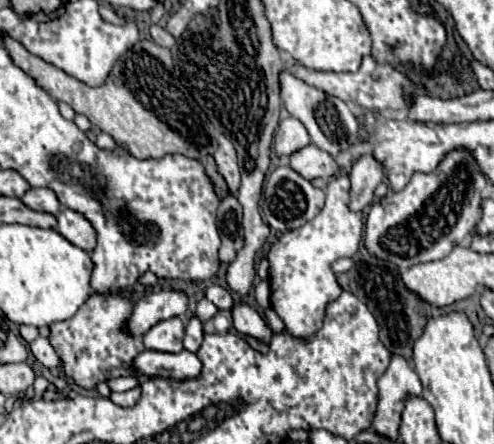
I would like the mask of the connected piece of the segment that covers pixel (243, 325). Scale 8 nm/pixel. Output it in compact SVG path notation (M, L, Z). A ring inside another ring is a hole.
M236 301L231 312L233 327L236 327L240 333L252 335L252 337L262 339L262 341L266 341L266 343L270 341L272 331L270 331L270 327L264 323L264 319L258 315L258 311L254 311L252 307L248 307L248 305L242 303L242 301Z

